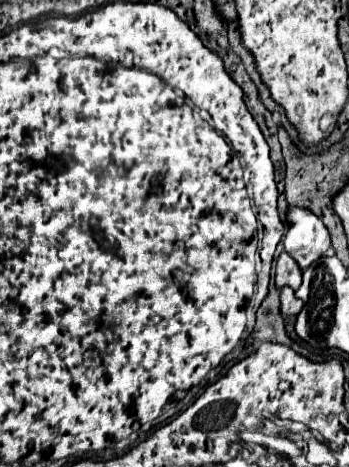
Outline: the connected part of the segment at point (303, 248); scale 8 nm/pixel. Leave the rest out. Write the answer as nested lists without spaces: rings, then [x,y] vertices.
[[[290,209],[284,247],[298,267],[306,269],[324,257],[330,247],[330,235],[314,213],[306,209]]]

